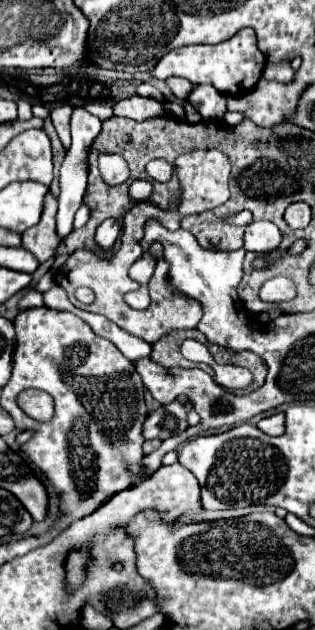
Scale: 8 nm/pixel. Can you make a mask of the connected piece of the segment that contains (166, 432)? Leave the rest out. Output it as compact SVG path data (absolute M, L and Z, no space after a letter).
M176 401L170 405L160 407L158 411L154 411L142 427L142 437L144 439L168 439L180 431L184 431L188 427L186 423L186 411L182 405L178 405Z

